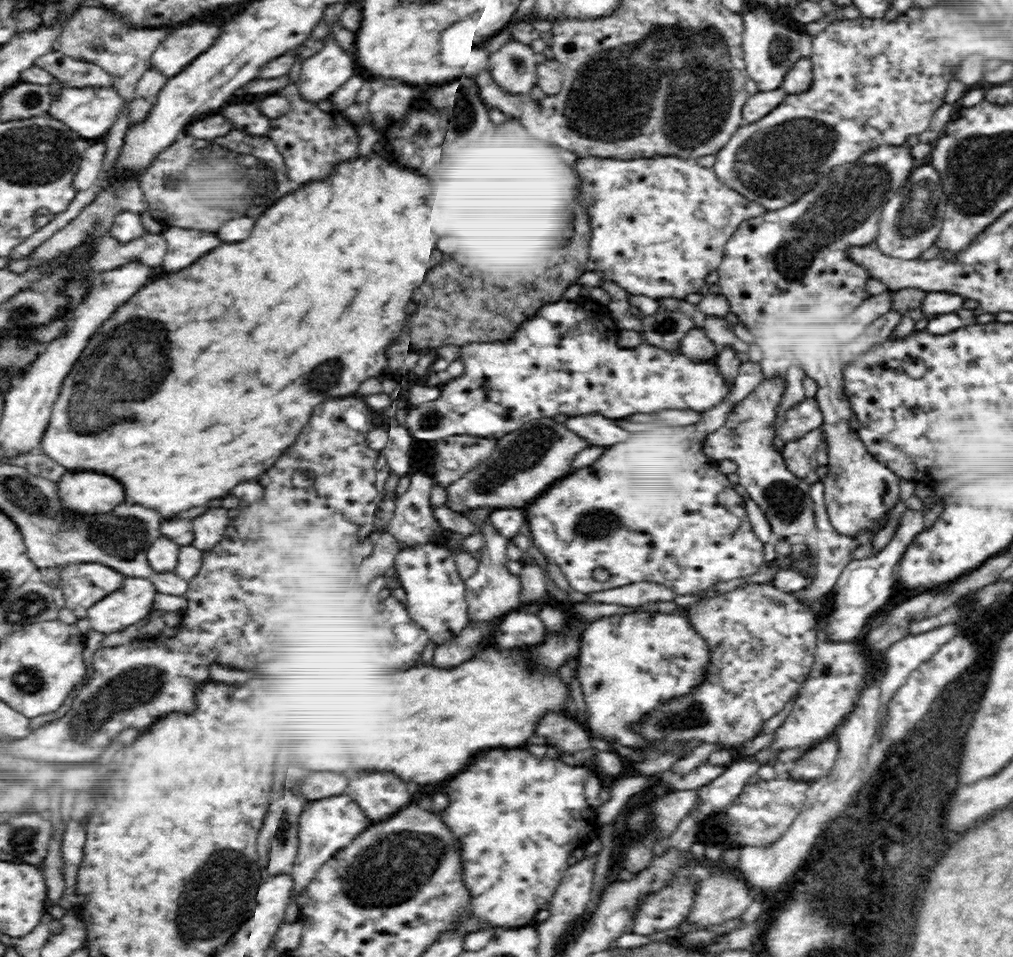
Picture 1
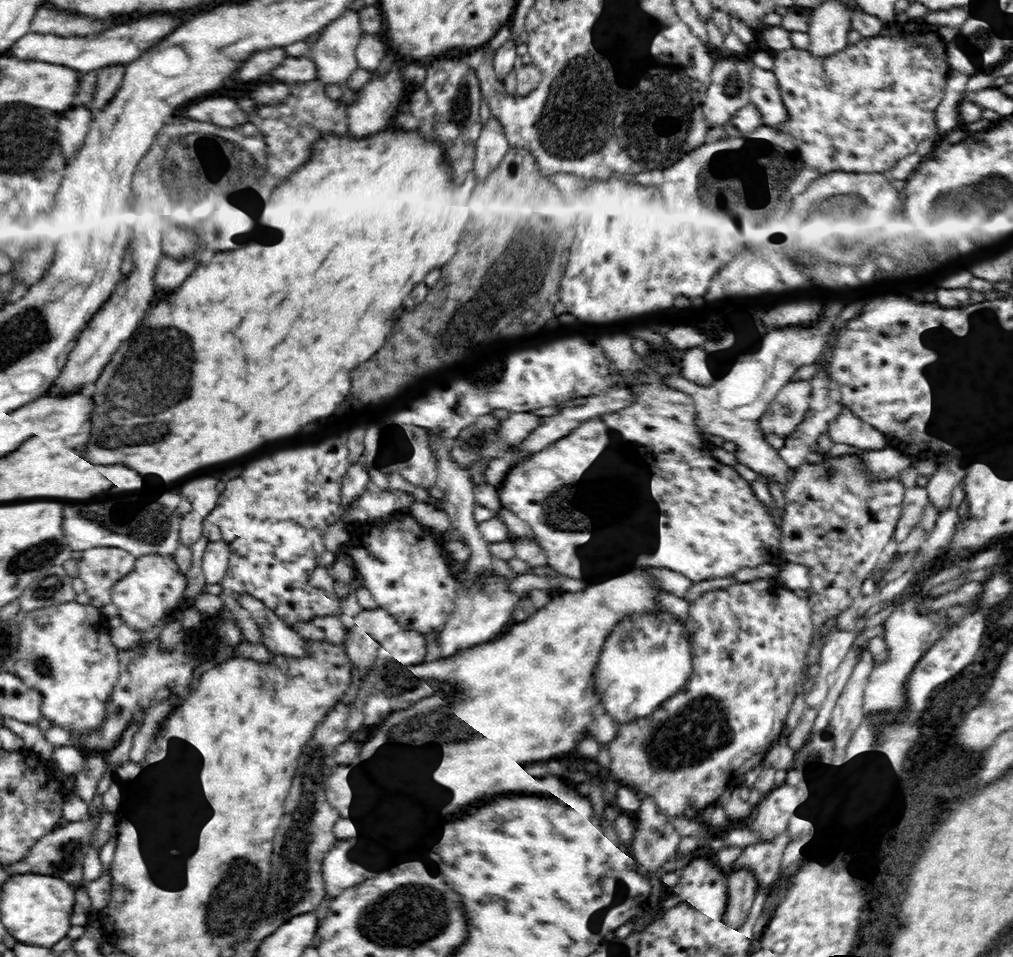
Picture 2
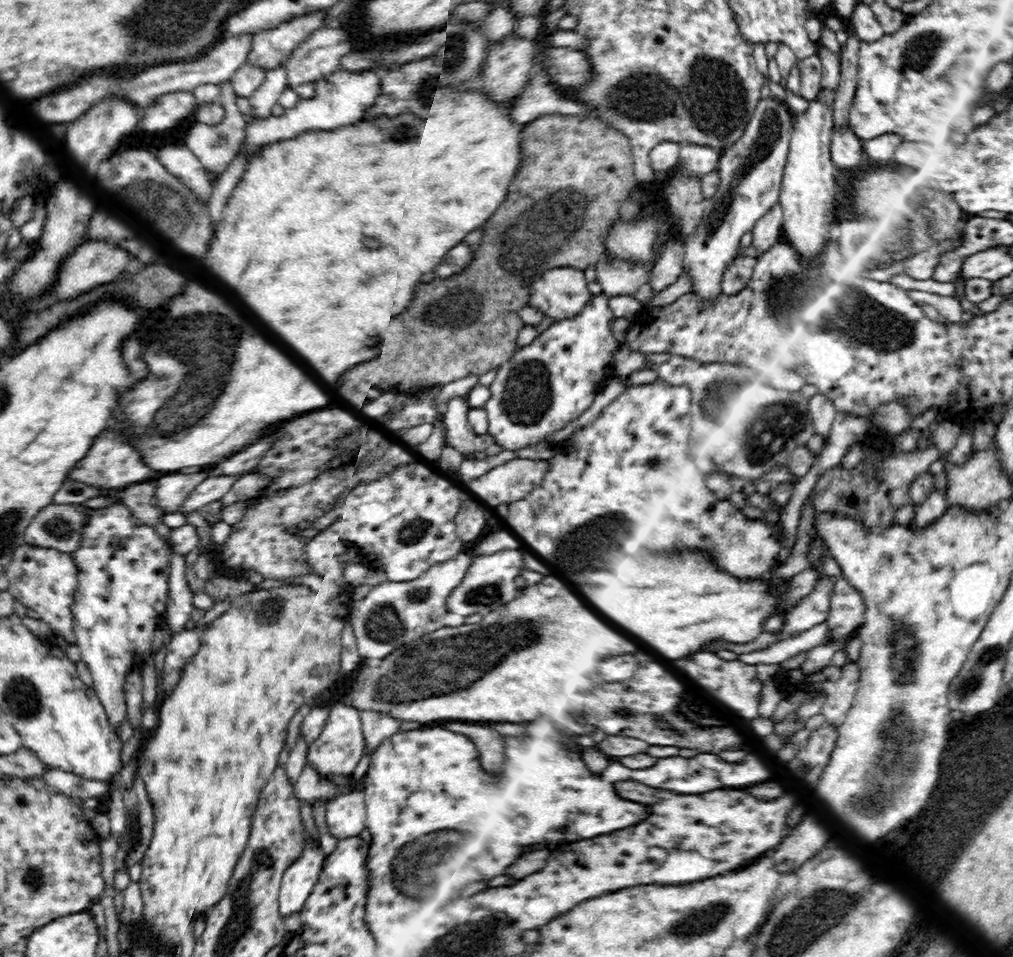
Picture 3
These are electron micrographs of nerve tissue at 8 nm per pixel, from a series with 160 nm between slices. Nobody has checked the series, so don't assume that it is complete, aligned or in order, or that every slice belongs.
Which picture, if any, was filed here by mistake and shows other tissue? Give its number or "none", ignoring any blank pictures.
none

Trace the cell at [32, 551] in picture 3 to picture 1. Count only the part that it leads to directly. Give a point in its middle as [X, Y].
[84, 585]

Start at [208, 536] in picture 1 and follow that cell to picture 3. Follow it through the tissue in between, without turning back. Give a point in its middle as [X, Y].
[211, 490]

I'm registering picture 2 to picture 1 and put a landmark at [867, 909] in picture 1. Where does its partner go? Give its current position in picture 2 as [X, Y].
[853, 912]

